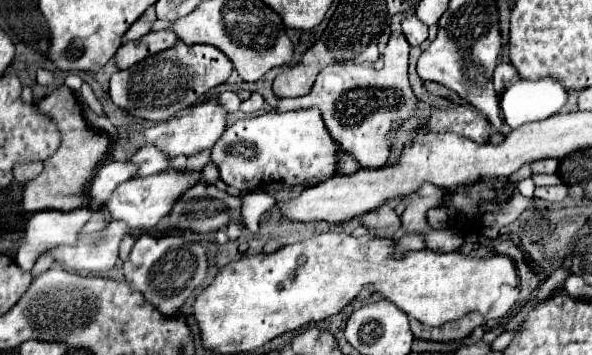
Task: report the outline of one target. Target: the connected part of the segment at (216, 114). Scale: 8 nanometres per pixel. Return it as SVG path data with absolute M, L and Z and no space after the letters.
M205 102L203 106L197 106L189 116L183 118L173 118L169 122L161 122L155 128L147 128L147 130L133 130L129 132L129 142L135 148L143 148L143 146L155 146L159 148L169 160L177 158L177 156L195 156L207 148L211 148L217 138L223 134L225 130L225 118L227 114L223 114L223 108L217 106L217 102Z

